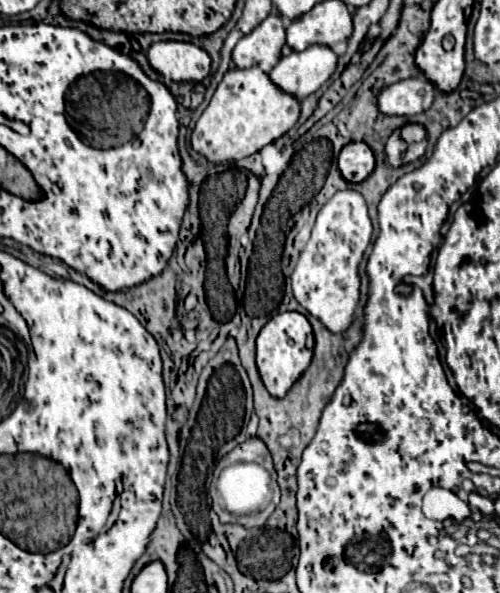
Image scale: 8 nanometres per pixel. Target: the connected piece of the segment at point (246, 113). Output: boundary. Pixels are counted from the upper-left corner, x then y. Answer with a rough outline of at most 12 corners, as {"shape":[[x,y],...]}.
{"shape":[[229,70],[191,132],[209,162],[279,140],[299,100]]}

